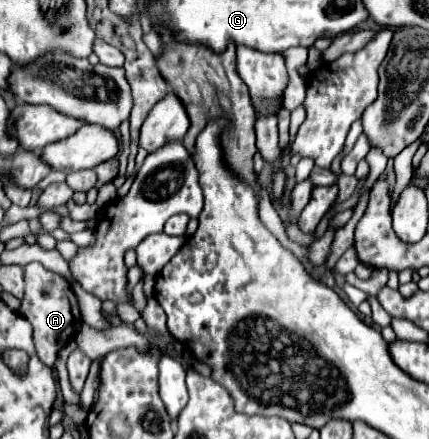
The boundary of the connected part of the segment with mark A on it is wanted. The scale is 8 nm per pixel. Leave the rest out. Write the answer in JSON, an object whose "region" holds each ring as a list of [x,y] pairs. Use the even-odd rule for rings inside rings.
{"region":[[[33,261],[25,265],[25,297],[21,299],[21,309],[19,313],[33,325],[33,339],[35,339],[35,353],[37,357],[53,367],[57,353],[61,347],[67,345],[71,337],[81,327],[81,313],[79,313],[79,303],[77,297],[69,285],[67,279],[61,275],[45,269],[41,263]]]}

